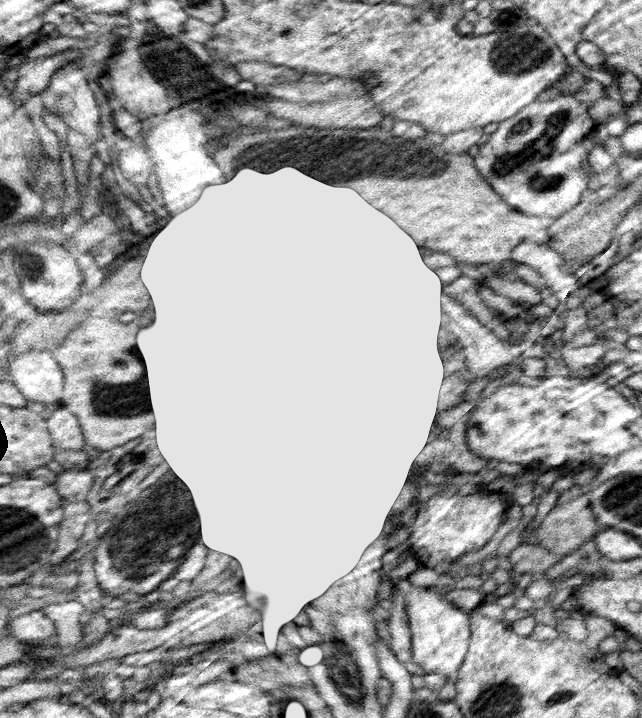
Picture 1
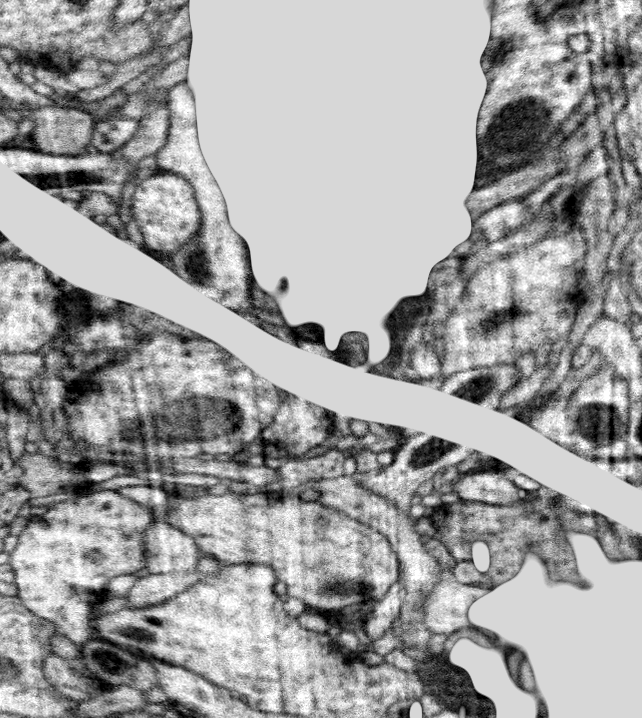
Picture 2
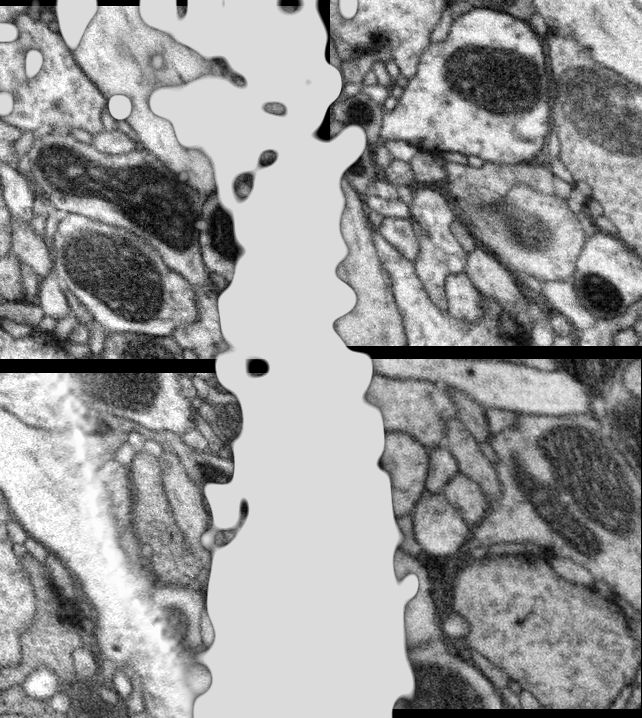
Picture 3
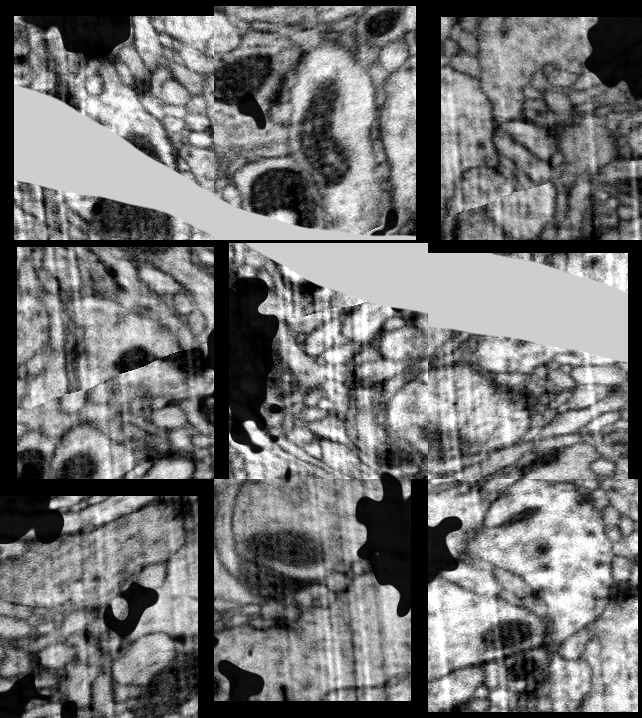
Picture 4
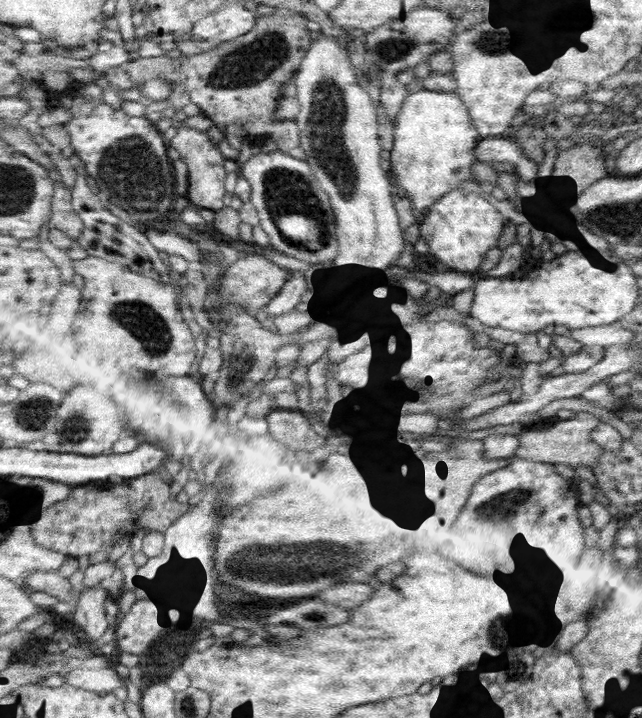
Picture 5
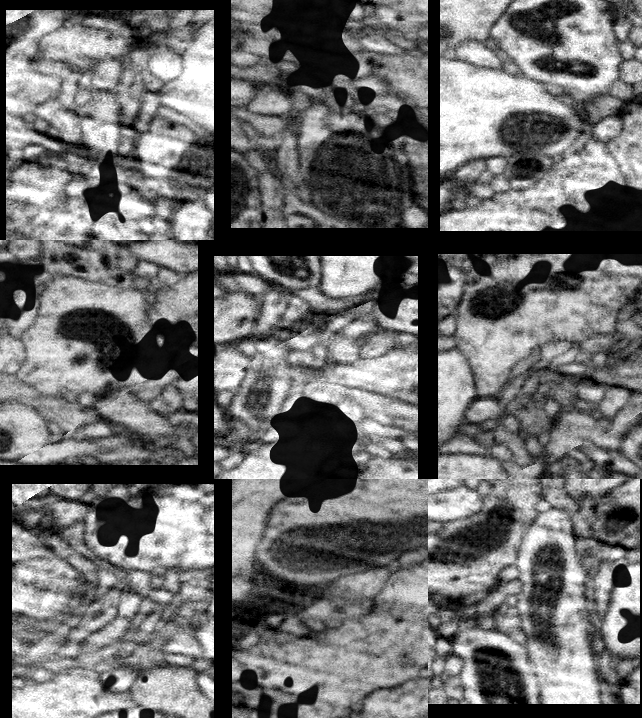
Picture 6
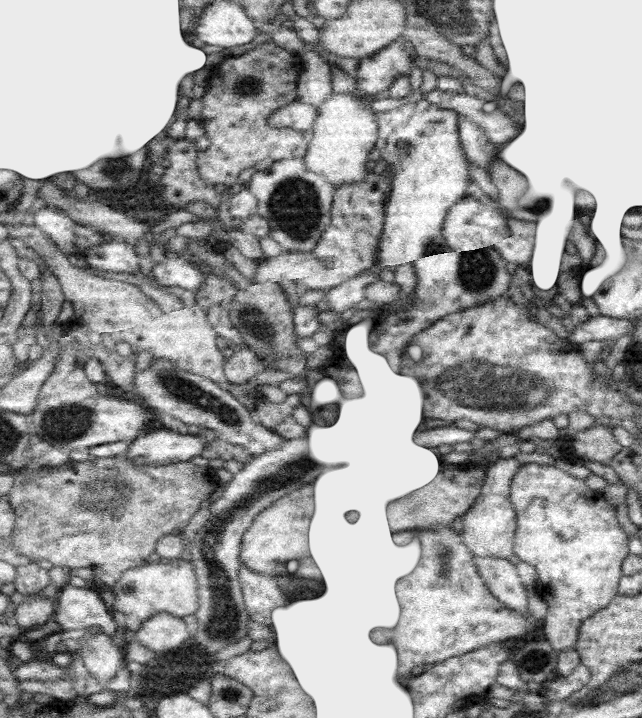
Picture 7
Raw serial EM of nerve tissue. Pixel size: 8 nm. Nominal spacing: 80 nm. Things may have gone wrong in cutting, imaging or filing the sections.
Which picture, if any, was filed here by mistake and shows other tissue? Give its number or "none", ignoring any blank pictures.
3

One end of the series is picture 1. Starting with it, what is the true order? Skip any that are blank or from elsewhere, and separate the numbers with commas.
1, 6, 5, 4, 2, 7

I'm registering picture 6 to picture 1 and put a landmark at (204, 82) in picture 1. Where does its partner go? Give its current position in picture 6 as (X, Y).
(242, 621)

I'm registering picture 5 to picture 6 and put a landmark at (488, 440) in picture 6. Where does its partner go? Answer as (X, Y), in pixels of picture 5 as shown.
(486, 181)

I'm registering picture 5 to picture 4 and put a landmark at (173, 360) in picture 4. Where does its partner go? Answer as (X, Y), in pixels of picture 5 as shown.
(139, 327)

